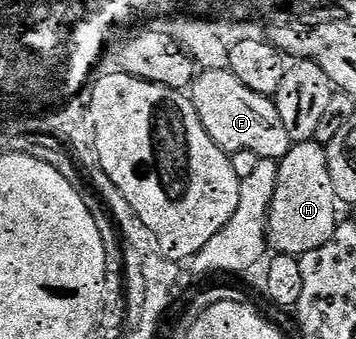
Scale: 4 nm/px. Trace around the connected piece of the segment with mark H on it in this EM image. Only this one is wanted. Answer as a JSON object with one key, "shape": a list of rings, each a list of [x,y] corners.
{"shape":[[[313,141],[310,143],[293,143],[292,148],[286,153],[284,159],[279,160],[280,180],[278,189],[274,195],[272,208],[268,214],[268,241],[273,252],[282,255],[305,255],[307,251],[318,249],[326,245],[332,239],[333,233],[338,226],[336,219],[336,184],[334,182],[334,171],[330,166],[328,152],[321,144]]]}

